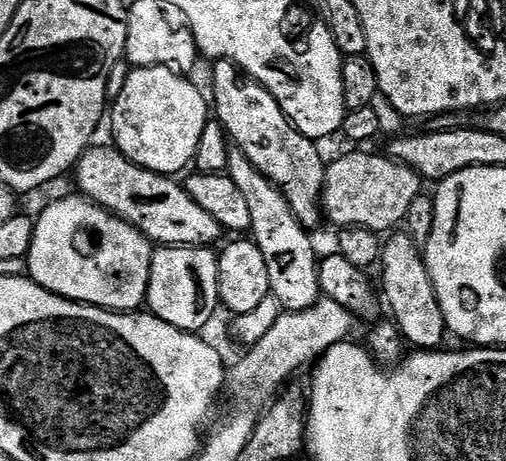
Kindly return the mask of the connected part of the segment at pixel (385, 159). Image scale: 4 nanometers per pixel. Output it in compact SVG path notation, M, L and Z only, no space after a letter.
M349 150L353 152L349 152L346 156L341 156L337 161L330 163L328 167L325 169L325 189L323 190L323 194L321 195L321 207L323 209L323 216L326 221L329 220L333 224L337 224L336 227L338 229L343 228L370 228L372 232L376 232L378 234L388 233L390 230L388 228L393 228L402 223L404 221L405 215L407 214L407 209L410 208L411 202L415 202L415 198L417 196L422 195L423 192L423 181L420 176L417 175L415 170L411 170L407 167L406 164L398 164L395 160L390 160L388 155L381 154L381 156L372 156L371 153L365 152L369 150Z

